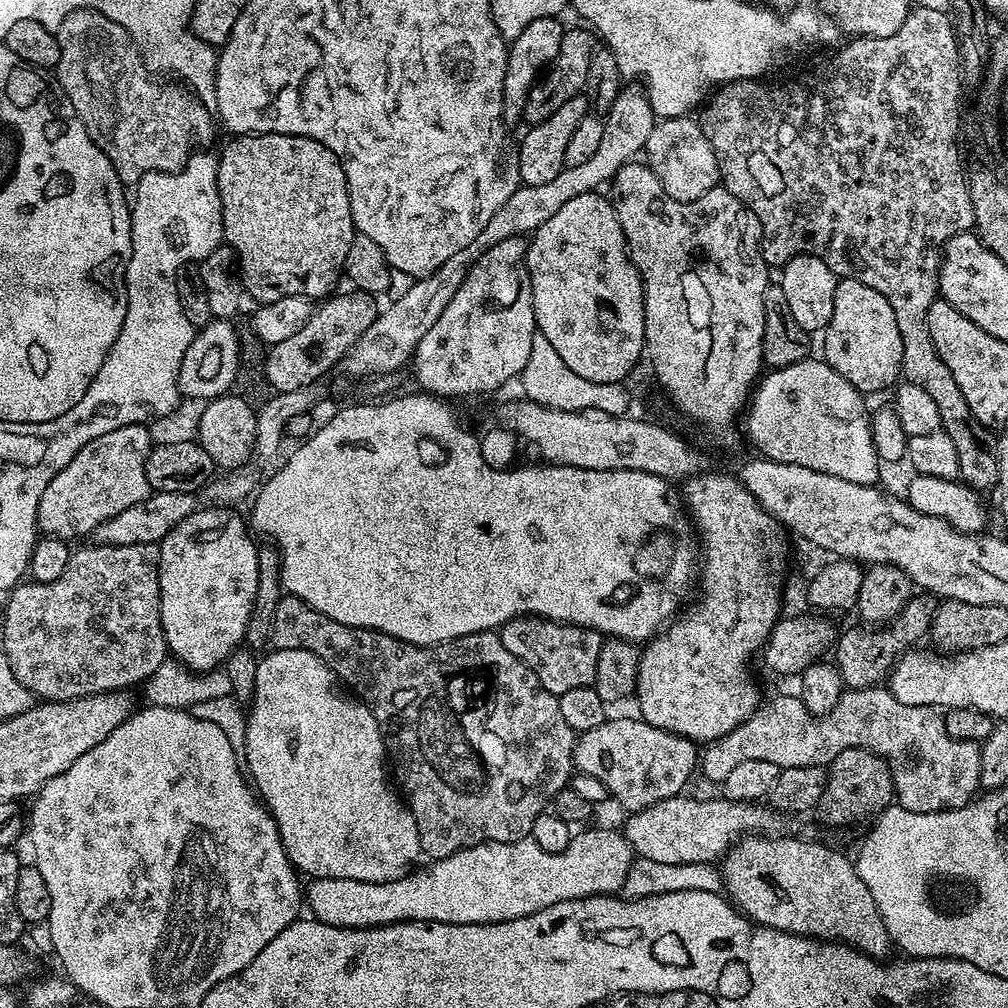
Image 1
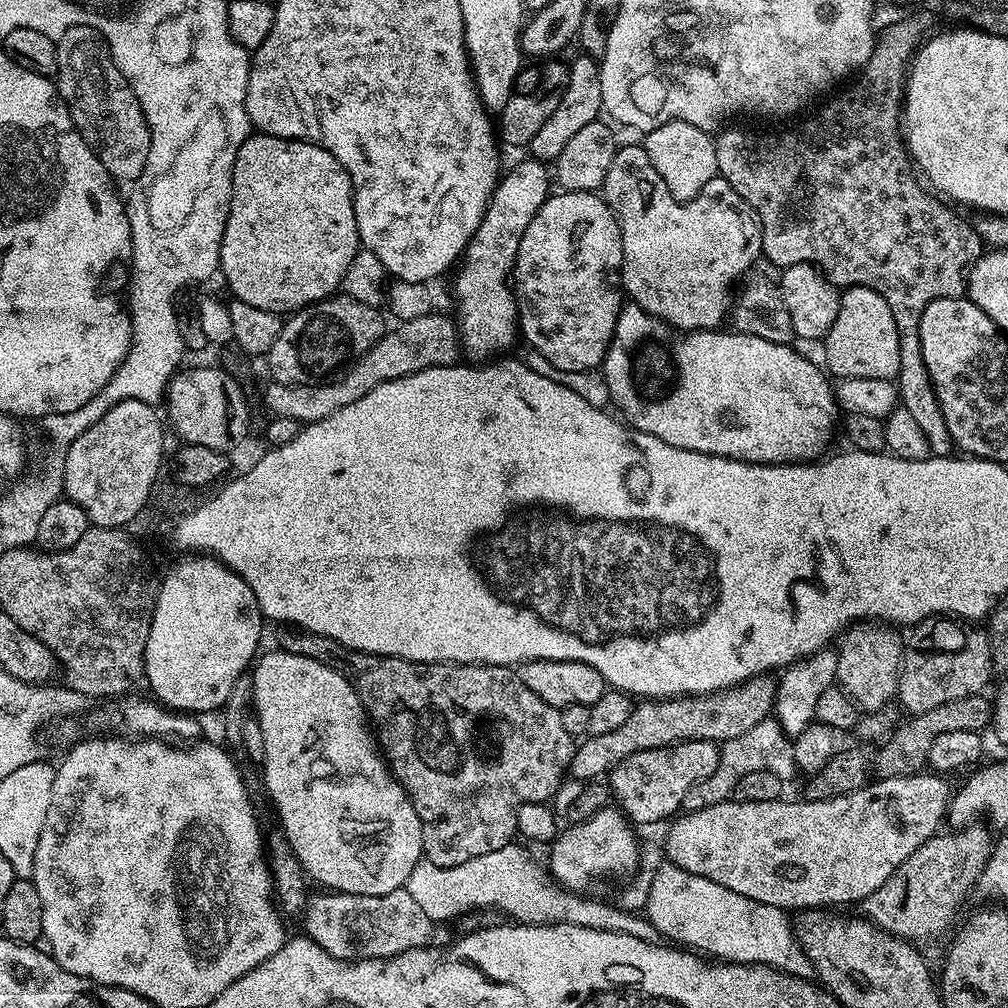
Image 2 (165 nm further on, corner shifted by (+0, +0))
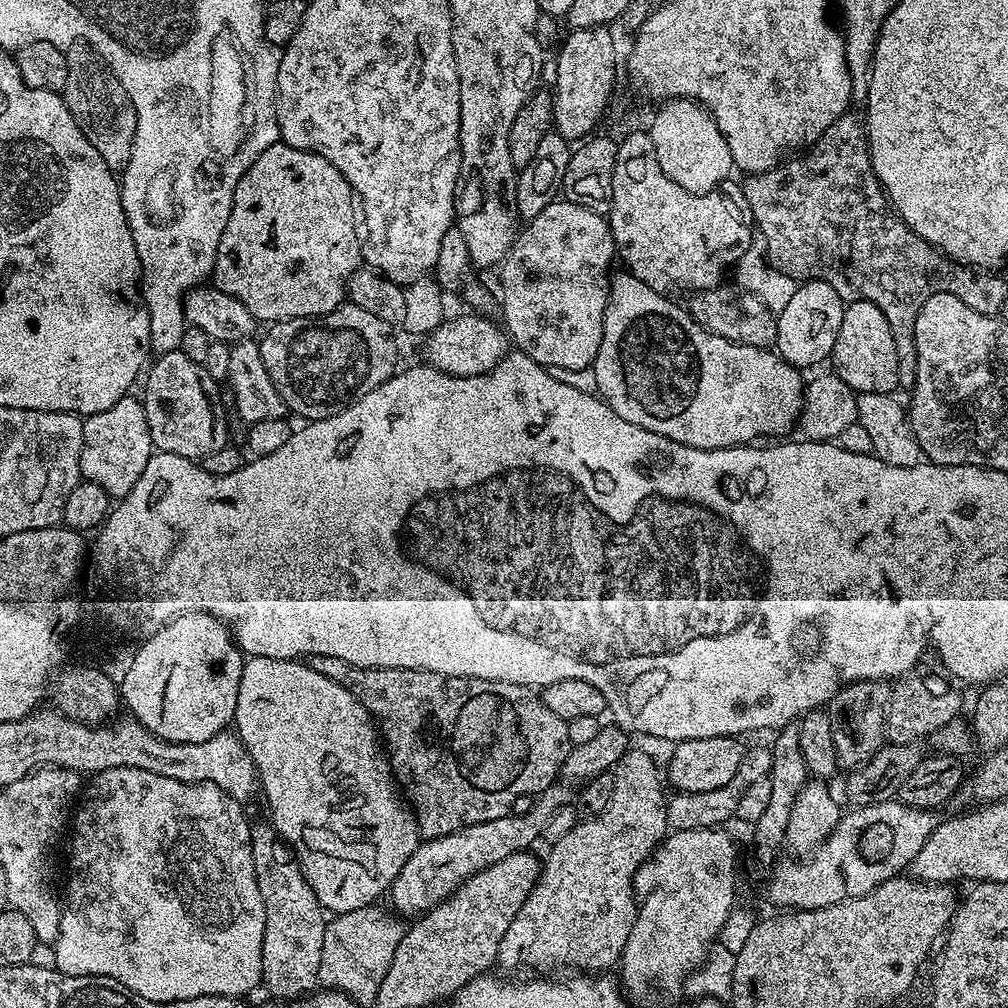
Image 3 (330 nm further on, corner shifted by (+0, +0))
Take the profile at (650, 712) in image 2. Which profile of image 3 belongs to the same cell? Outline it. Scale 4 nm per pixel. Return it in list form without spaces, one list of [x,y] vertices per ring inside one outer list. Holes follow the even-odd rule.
[[[557,782],[536,794],[534,806],[530,806],[526,814],[509,814],[490,822],[478,822],[474,826],[459,828],[448,836],[417,844],[414,854],[406,858],[406,866],[402,866],[398,878],[394,878],[392,883],[390,897],[397,909],[392,908],[401,917],[419,917],[435,904],[442,903],[450,893],[460,889],[474,874],[486,870],[486,866],[494,866],[494,862],[502,862],[502,858],[510,858],[510,854],[529,851],[533,847],[532,843],[543,837],[546,822],[550,822],[558,810],[569,807],[575,799],[575,793],[569,783]]]

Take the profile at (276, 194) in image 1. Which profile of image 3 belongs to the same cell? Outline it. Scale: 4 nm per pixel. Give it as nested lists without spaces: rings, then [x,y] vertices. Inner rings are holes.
[[[277,142],[274,146],[270,146],[270,150],[262,150],[262,154],[258,154],[258,158],[254,158],[250,170],[246,170],[246,174],[242,174],[242,178],[234,190],[230,218],[226,222],[226,230],[222,230],[222,242],[218,242],[218,254],[212,267],[211,283],[218,290],[238,298],[238,302],[242,302],[242,306],[246,306],[246,310],[250,310],[250,314],[258,322],[325,316],[326,313],[332,312],[345,303],[350,274],[354,274],[357,268],[361,267],[362,240],[359,235],[356,237],[356,228],[358,232],[358,204],[354,199],[354,193],[348,184],[348,179],[340,173],[338,166],[326,162],[326,158],[313,152]]]

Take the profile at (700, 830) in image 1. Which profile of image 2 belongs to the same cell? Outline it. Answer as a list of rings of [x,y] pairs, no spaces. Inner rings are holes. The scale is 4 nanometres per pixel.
[[[940,774],[885,776],[873,779],[864,787],[854,790],[854,794],[842,794],[838,798],[826,798],[825,800],[781,798],[770,802],[746,802],[729,798],[714,806],[706,806],[702,810],[677,815],[667,825],[667,827],[669,826],[668,837],[665,838],[664,844],[662,843],[662,848],[666,853],[667,863],[678,866],[690,874],[701,875],[702,878],[718,882],[719,885],[726,886],[727,889],[734,890],[735,893],[742,894],[745,898],[752,898],[755,902],[766,903],[769,906],[785,910],[792,910],[792,908],[796,908],[795,910],[824,910],[829,906],[840,906],[836,904],[859,905],[867,896],[878,891],[882,882],[886,882],[886,878],[890,878],[890,874],[894,874],[894,870],[898,870],[898,866],[902,866],[902,862],[906,862],[906,858],[910,858],[910,854],[914,854],[914,850],[918,850],[918,846],[922,846],[922,842],[926,842],[941,831],[940,823],[942,825],[945,823],[948,801],[954,792],[953,785],[948,785],[944,780],[947,779]]]

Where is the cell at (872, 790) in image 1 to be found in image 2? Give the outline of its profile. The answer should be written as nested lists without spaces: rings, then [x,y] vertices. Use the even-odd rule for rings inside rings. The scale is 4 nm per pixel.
[[[983,695],[958,698],[954,702],[934,706],[934,710],[926,710],[922,714],[908,718],[901,728],[893,727],[890,735],[883,741],[885,744],[874,752],[875,775],[883,778],[885,776],[915,776],[923,773],[926,768],[928,751],[938,734],[946,734],[946,730],[980,732],[987,724],[989,727],[990,704],[989,701],[987,704],[984,699]]]

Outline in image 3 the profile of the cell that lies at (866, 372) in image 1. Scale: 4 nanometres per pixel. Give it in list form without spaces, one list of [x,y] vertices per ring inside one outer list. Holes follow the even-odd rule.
[[[854,300],[844,305],[844,313],[842,314],[842,326],[838,329],[838,338],[834,341],[834,350],[830,357],[831,371],[838,378],[842,378],[842,382],[846,382],[846,386],[850,386],[852,391],[859,394],[869,392],[870,394],[892,394],[900,388],[900,379],[898,378],[898,350],[894,350],[894,334],[890,334],[890,322],[886,322],[886,314],[882,314],[882,310],[878,310],[878,306],[874,306],[874,302],[862,302]]]

